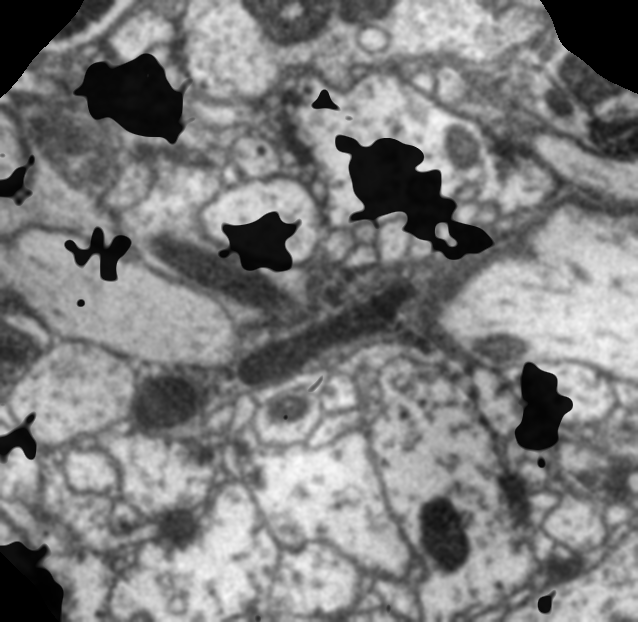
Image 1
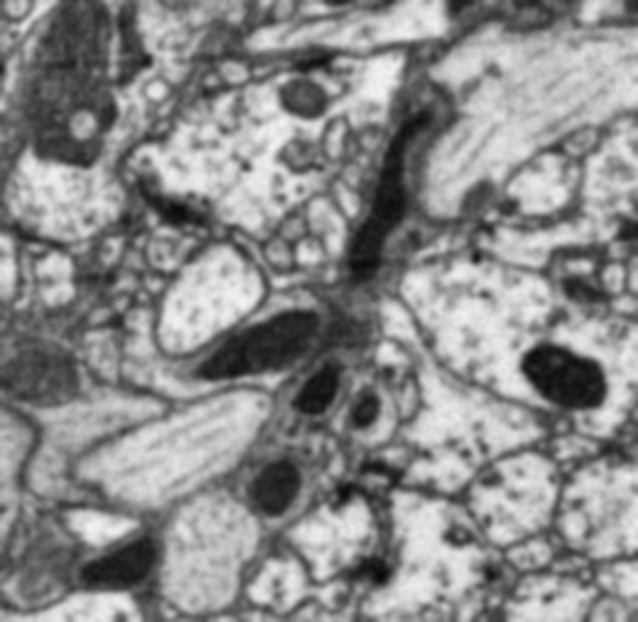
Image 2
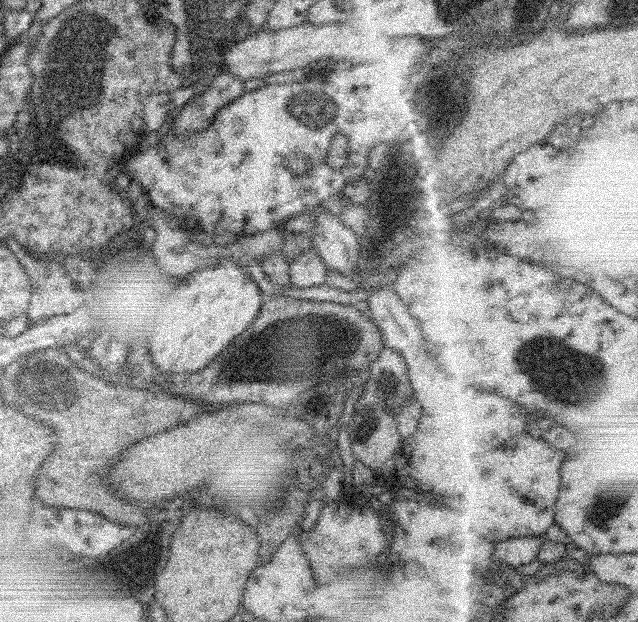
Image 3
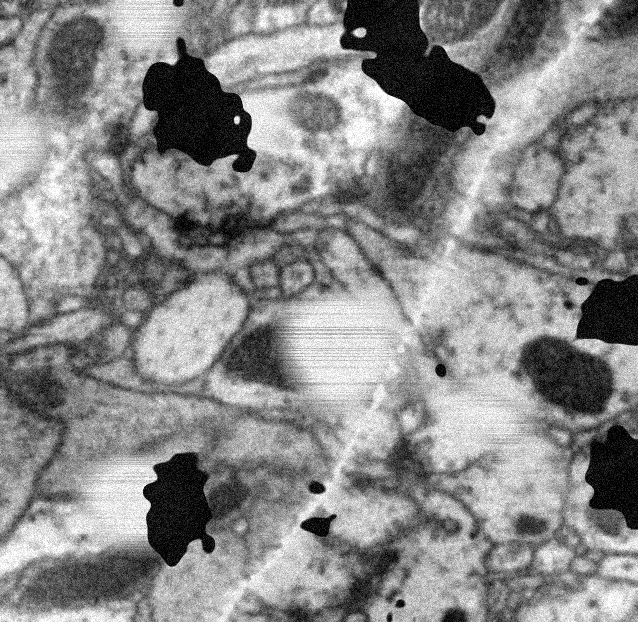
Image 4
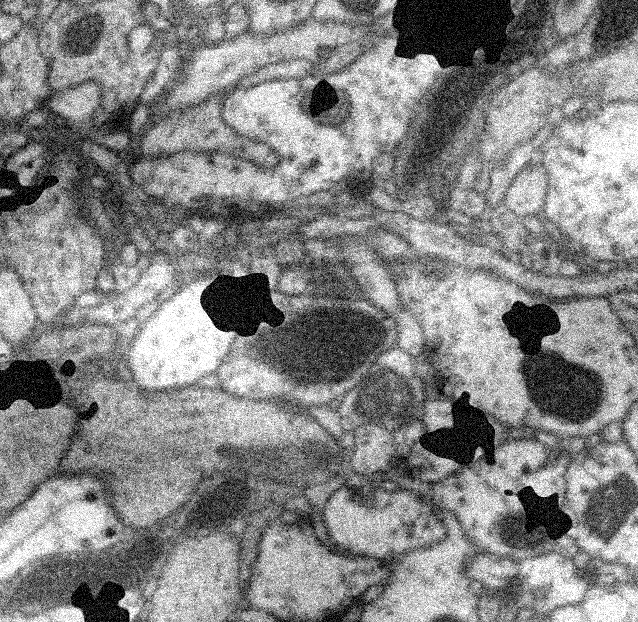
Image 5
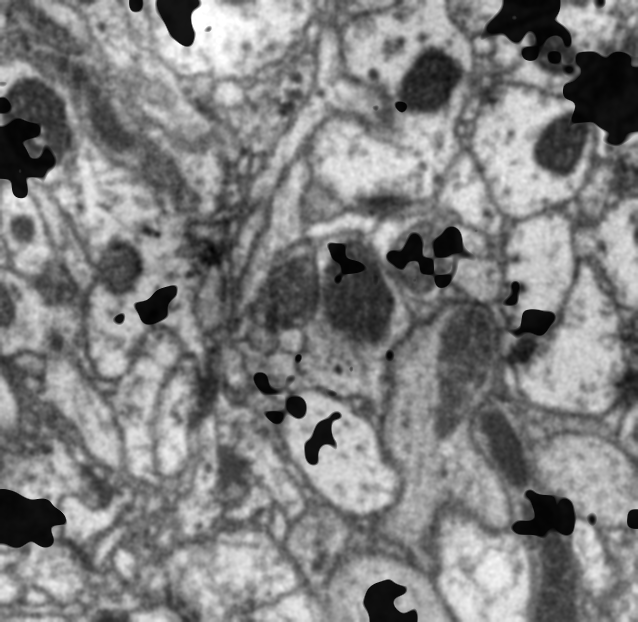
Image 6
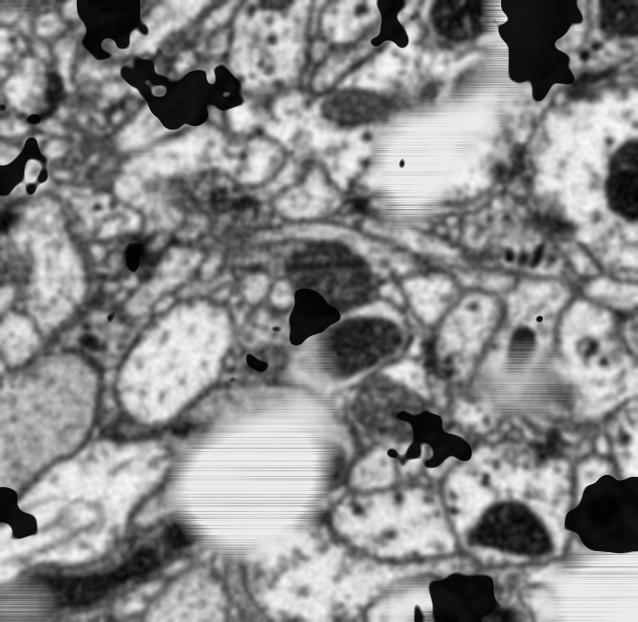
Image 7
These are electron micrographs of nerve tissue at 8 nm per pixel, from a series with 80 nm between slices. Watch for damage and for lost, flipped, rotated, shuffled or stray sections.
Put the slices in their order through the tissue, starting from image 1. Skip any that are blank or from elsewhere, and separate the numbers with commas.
1, 2, 3, 4, 5, 6, 7

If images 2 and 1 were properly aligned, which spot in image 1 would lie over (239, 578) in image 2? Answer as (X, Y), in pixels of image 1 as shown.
(70, 437)

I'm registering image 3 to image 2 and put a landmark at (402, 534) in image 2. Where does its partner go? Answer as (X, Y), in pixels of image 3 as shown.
(403, 542)

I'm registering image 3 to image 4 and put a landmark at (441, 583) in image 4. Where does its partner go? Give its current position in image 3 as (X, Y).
(439, 598)

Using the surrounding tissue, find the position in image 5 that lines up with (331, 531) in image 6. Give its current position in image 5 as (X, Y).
(103, 352)

